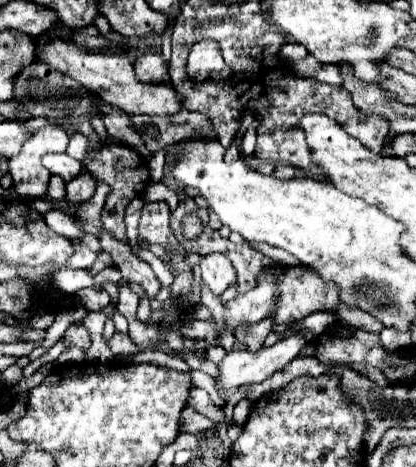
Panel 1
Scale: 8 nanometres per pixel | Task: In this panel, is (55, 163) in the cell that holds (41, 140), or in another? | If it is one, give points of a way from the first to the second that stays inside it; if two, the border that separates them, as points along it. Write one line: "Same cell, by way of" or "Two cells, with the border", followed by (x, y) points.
Two cells, with the border (52, 175), (51, 172), (49, 172), (49, 170), (47, 170), (47, 168), (45, 168), (42, 165), (43, 156), (47, 155), (48, 153), (66, 152)

